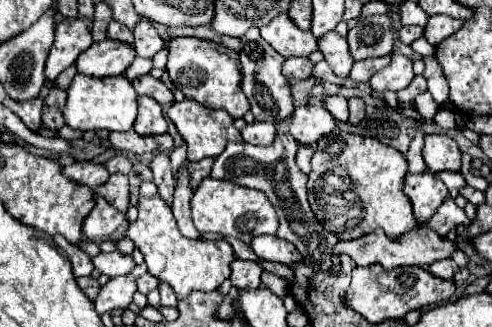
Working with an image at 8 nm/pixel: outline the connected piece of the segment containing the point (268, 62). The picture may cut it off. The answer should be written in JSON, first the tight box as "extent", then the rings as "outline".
{"extent":[240,28,294,124],"outline":[[[250,28],[242,38],[242,50],[240,50],[240,70],[242,70],[242,90],[250,102],[250,110],[254,114],[254,120],[258,122],[272,122],[278,124],[286,120],[294,112],[294,100],[292,100],[292,90],[288,78],[282,76],[282,64],[284,58],[266,46],[262,42],[262,36],[258,28]]]}

